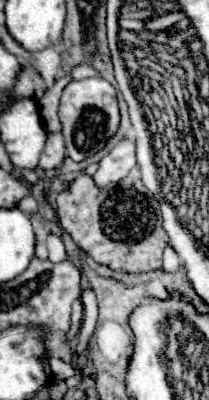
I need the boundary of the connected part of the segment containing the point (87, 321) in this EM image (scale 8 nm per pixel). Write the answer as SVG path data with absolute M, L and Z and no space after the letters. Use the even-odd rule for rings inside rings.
M86 288L80 296L80 300L84 304L84 320L82 320L82 330L80 330L76 354L80 354L88 346L90 336L92 336L94 326L96 326L96 318L98 318L98 302L96 302L96 296L94 296L92 288Z

